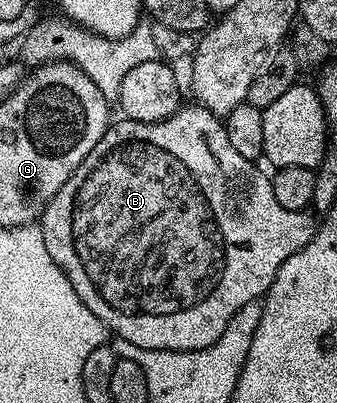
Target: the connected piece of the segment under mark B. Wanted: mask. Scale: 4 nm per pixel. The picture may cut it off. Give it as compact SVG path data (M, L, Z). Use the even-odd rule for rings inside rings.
M198 104L180 105L176 114L170 114L163 122L135 122L131 118L123 118L119 122L112 121L101 136L101 140L81 160L81 164L69 176L69 180L53 196L51 203L43 209L41 229L45 248L49 256L65 272L69 284L73 284L73 292L81 296L85 308L93 312L107 327L115 338L129 340L129 344L137 344L137 348L153 348L154 350L200 350L209 348L225 332L229 320L249 300L260 300L273 284L281 264L293 256L293 252L303 250L309 240L313 240L317 229L317 218L307 210L283 210L281 204L275 202L270 177L258 170L256 163L250 158L241 156L229 141L224 119L220 115L209 112Z

